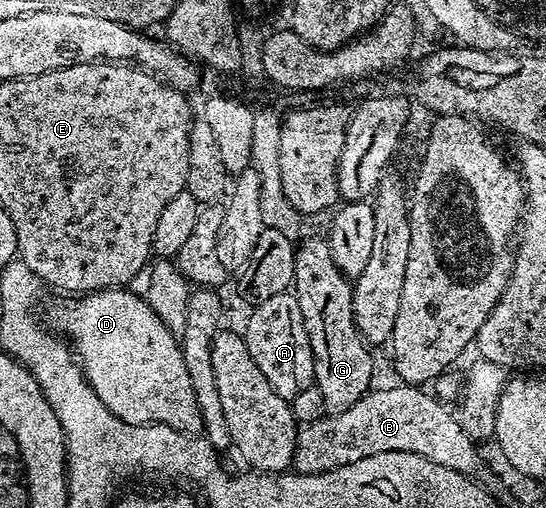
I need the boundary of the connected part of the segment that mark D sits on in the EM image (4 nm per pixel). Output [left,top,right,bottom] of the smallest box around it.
[49,287,201,434]

